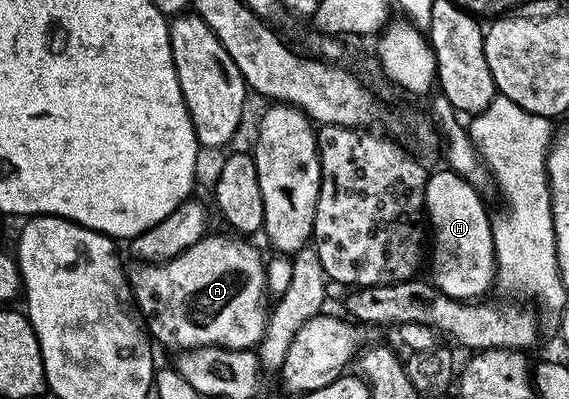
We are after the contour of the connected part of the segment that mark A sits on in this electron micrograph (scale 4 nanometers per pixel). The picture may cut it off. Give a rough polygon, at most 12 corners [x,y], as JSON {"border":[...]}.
{"border":[[205,234],[127,273],[157,345],[255,349],[265,257]]}

